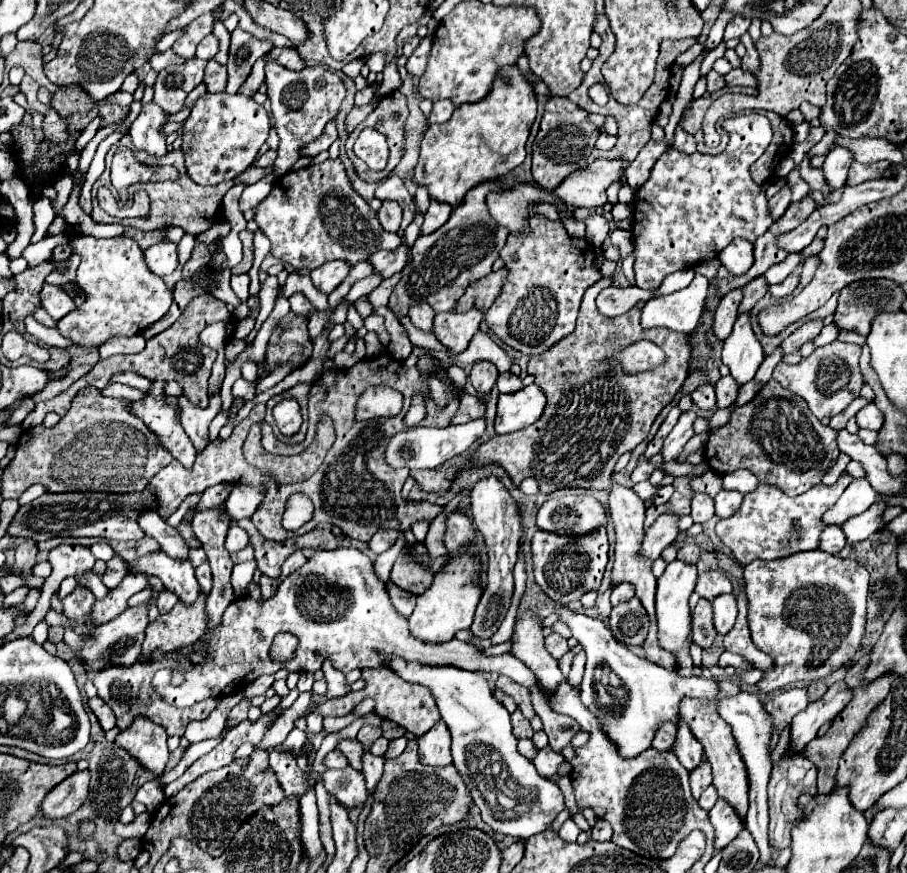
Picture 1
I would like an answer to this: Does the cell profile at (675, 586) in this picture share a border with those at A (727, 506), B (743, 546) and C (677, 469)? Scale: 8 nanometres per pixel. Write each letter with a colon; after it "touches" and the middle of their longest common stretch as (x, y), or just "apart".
A: apart
B: apart
C: apart

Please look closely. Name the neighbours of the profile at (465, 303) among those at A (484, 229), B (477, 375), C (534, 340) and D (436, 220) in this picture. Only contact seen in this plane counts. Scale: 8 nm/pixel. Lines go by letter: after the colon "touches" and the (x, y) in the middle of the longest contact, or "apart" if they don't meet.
A: touches (469, 286)
B: apart
C: touches (502, 289)
D: apart

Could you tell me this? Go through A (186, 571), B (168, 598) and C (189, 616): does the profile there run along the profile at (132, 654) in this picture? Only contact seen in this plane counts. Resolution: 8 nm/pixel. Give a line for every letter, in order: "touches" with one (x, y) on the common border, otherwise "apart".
A: touches (158, 578)
B: touches (158, 596)
C: touches (143, 638)

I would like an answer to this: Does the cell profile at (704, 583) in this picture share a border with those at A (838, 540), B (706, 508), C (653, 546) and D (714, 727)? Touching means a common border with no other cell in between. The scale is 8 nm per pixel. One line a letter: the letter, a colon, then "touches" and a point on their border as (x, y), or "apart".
A: apart
B: apart
C: apart
D: apart

